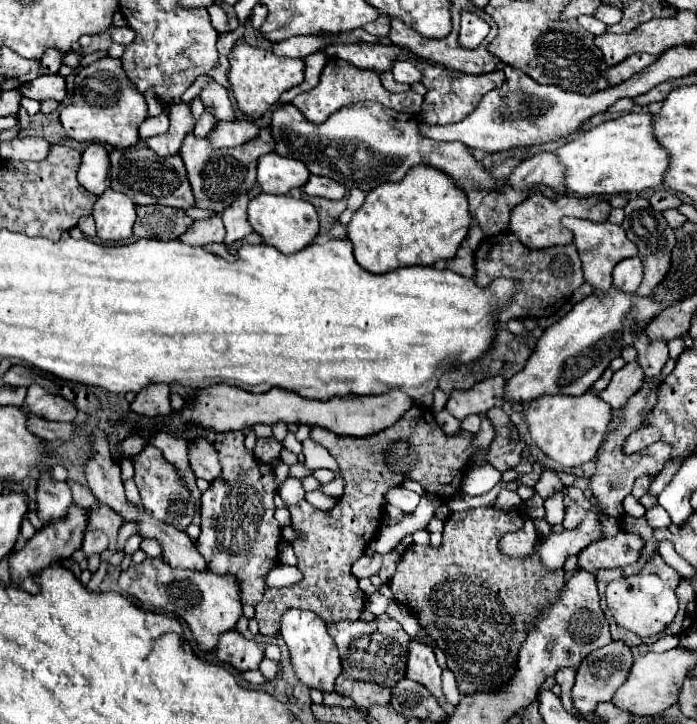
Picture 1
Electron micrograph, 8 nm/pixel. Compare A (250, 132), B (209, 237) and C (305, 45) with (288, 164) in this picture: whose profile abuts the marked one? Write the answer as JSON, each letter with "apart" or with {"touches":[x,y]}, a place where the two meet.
{"A":"apart","B":"apart","C":"apart"}

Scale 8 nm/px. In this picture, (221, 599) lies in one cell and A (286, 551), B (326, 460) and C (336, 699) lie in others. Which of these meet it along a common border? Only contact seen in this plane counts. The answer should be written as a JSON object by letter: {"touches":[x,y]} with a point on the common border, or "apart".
{"A":"apart","B":"apart","C":"apart"}

